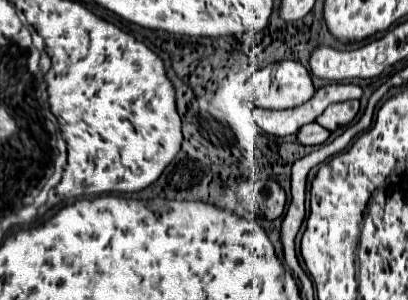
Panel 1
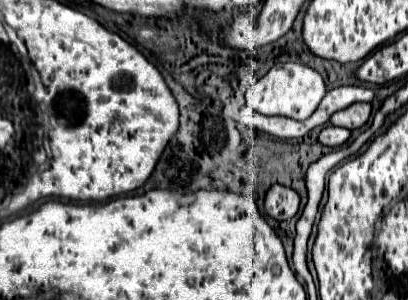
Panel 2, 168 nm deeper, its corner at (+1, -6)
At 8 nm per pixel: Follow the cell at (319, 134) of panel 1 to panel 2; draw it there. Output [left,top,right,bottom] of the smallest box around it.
[320,126,352,146]

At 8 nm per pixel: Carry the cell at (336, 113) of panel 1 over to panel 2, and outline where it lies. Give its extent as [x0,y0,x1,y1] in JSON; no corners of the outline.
[330,102,372,130]

